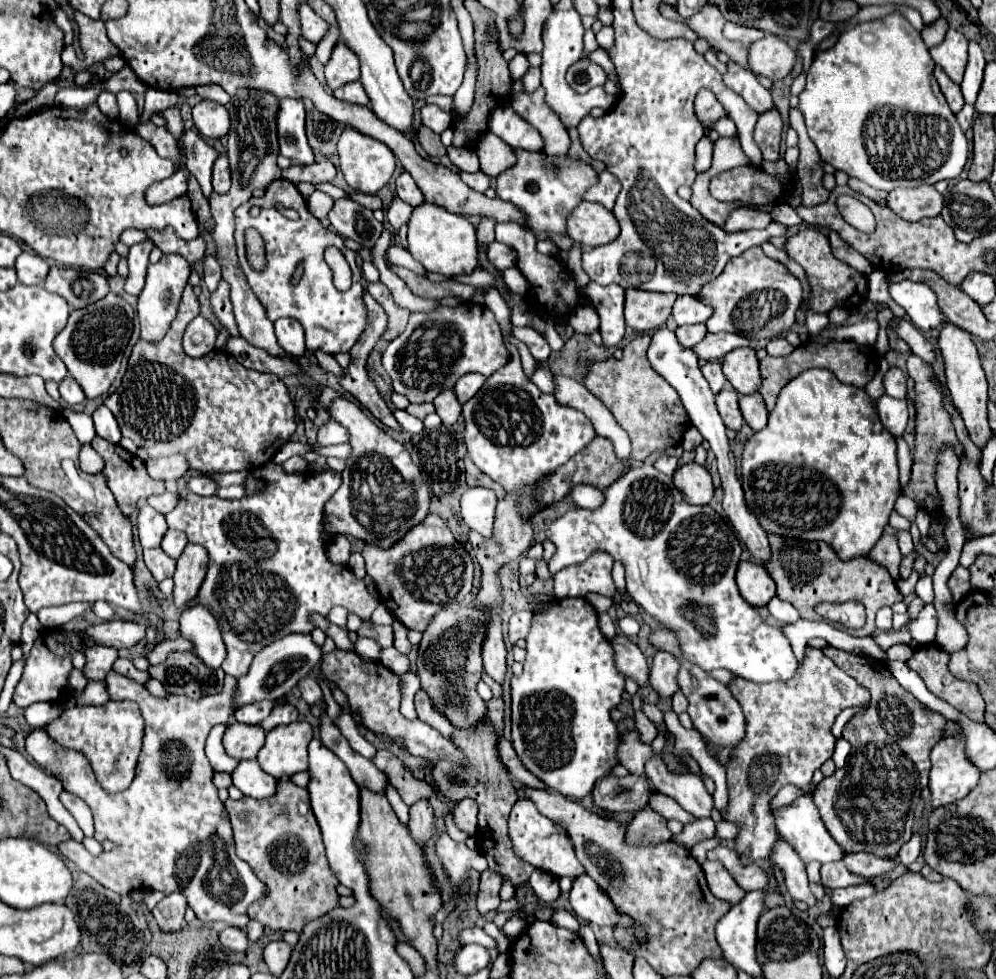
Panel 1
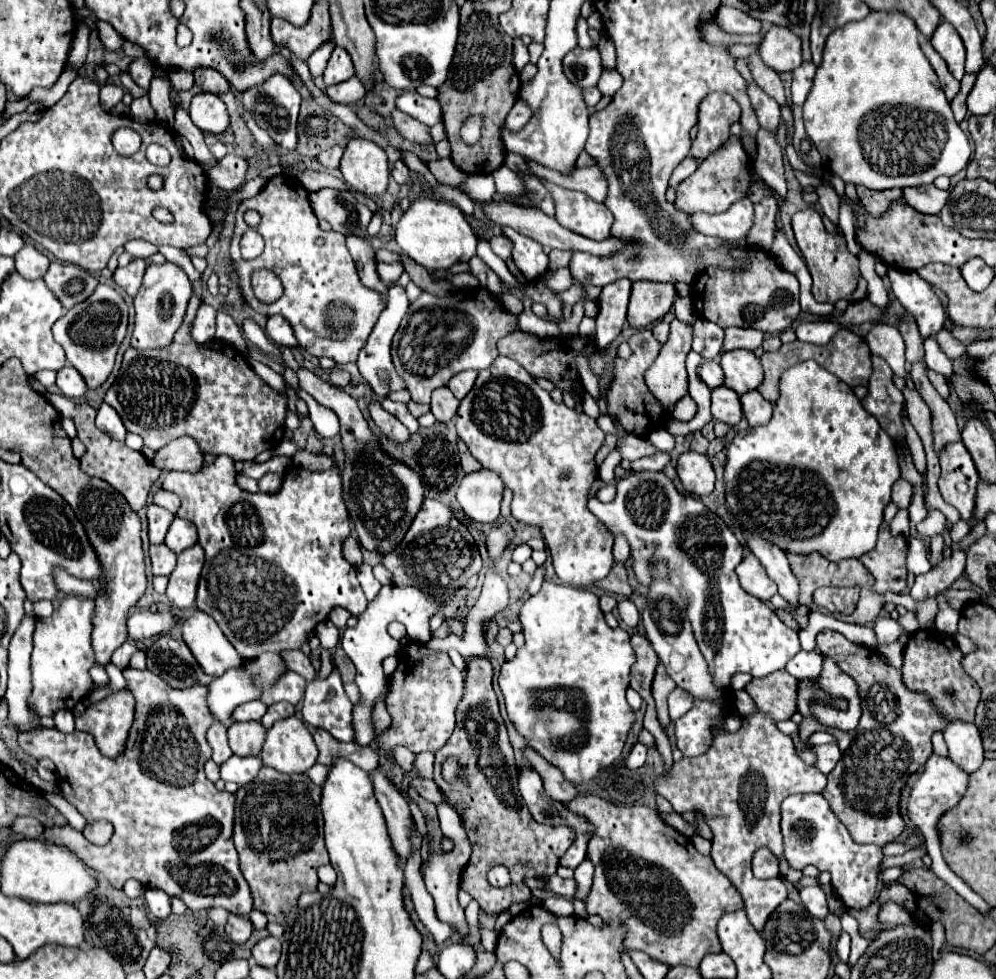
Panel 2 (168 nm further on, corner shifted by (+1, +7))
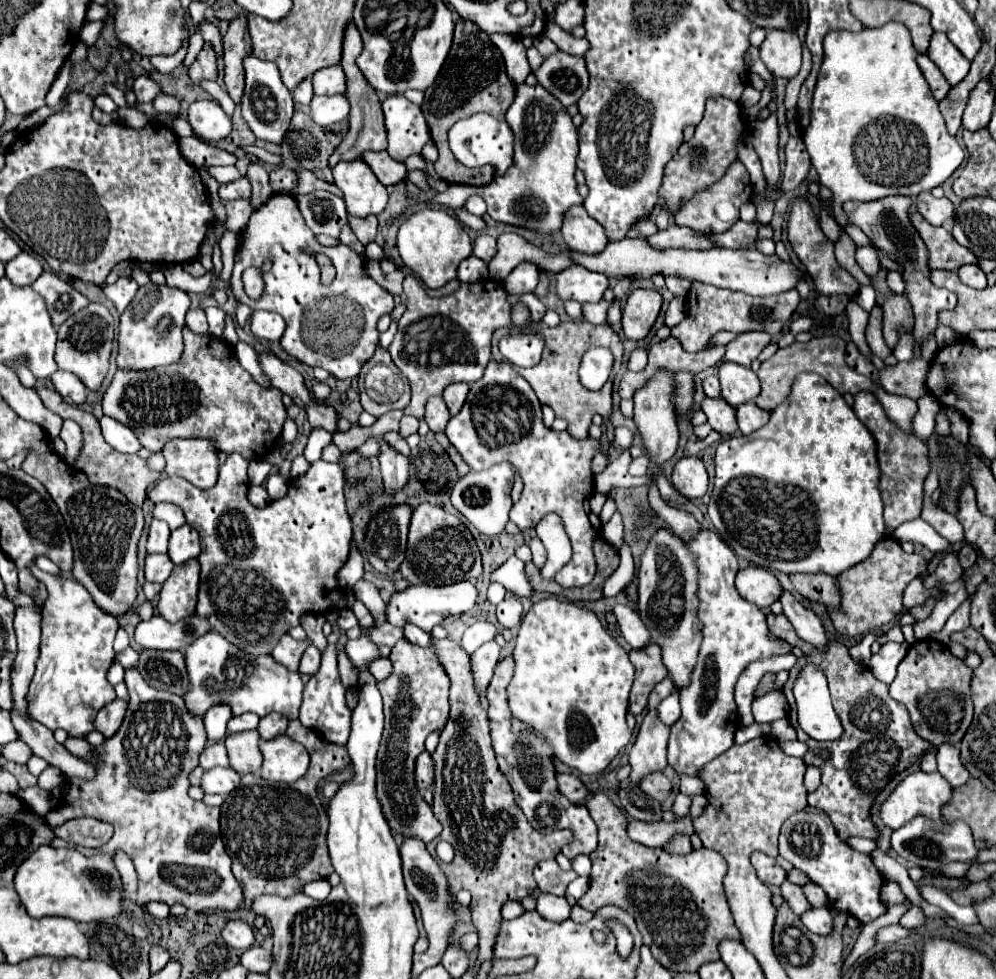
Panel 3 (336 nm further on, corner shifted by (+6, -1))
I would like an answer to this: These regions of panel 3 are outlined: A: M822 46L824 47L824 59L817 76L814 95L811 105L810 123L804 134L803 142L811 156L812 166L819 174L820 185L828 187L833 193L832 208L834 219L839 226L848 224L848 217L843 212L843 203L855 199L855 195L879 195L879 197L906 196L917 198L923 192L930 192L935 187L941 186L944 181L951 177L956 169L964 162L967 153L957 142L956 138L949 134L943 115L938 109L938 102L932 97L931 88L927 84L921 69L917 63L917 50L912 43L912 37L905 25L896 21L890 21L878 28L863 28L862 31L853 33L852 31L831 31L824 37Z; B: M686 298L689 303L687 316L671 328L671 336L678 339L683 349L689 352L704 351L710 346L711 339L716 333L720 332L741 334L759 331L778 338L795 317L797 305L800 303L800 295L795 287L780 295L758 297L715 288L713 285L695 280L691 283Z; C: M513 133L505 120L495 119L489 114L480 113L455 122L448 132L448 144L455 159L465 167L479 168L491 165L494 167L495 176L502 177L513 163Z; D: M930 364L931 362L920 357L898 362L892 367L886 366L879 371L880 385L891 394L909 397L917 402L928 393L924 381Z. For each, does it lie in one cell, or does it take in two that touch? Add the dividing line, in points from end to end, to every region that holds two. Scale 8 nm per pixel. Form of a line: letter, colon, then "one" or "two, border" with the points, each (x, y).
A: one
B: one
C: one
D: one

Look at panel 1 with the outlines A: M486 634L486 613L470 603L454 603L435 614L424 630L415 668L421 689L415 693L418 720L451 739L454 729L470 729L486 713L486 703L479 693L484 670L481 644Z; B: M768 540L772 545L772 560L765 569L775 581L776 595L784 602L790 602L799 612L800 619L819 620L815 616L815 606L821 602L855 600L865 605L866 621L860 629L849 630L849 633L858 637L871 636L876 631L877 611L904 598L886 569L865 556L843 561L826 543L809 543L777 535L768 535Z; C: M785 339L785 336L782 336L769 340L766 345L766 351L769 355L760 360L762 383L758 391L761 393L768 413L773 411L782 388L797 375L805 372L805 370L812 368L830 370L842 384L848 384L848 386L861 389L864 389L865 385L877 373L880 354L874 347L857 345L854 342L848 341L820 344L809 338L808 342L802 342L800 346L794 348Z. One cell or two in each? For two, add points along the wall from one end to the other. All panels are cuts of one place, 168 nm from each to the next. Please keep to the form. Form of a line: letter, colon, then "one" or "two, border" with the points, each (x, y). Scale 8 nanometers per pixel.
A: two, border (421, 689), (429, 696), (432, 703), (454, 728)
B: one
C: two, border (794, 349), (787, 355), (768, 355)

